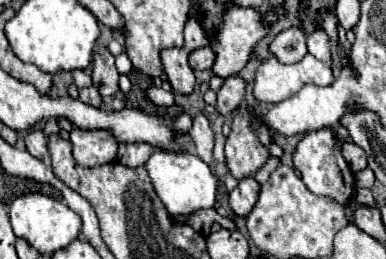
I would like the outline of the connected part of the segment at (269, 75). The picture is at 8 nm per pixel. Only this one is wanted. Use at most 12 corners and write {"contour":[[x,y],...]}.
{"contour":[[311,54],[295,64],[273,56],[255,74],[253,92],[277,104],[305,84],[329,86],[331,66]]}

